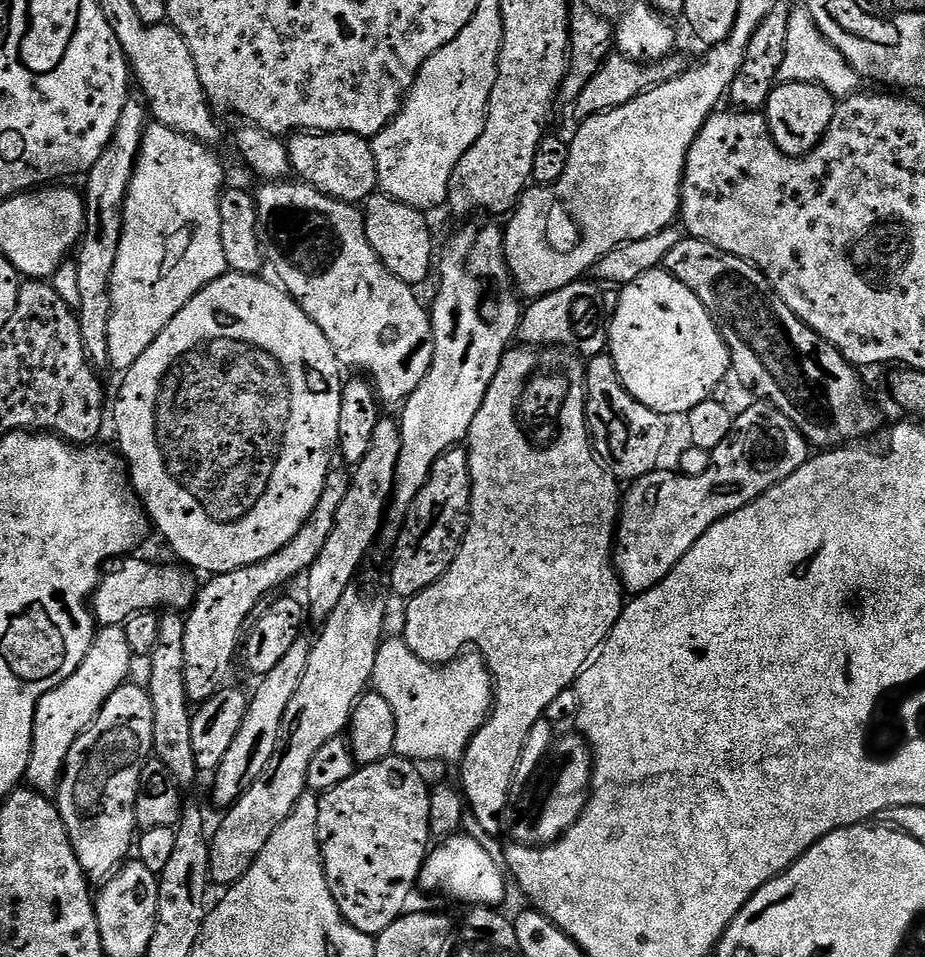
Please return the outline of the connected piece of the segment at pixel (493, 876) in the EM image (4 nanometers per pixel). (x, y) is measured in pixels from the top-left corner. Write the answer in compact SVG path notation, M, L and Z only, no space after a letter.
M459 832L439 841L437 848L435 845L423 862L417 887L464 902L466 906L495 909L503 907L508 880L501 863L498 860L496 862L493 854L482 843L484 842L479 837L466 832Z

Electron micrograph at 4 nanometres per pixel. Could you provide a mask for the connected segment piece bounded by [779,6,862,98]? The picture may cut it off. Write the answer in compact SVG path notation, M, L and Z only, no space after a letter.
M804 6L793 7L789 11L784 57L779 79L785 84L793 84L794 82L817 84L825 88L831 96L837 98L855 96L862 88L862 78L854 70L854 66L850 66L850 62L846 62L843 54L822 35L814 18Z

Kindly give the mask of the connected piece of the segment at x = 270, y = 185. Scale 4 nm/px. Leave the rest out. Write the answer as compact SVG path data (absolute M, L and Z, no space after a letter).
M285 178L282 180L274 180L264 182L259 185L260 189L255 189L256 197L256 213L260 219L260 228L267 230L266 232L266 260L276 271L275 279L279 281L285 292L300 305L301 310L315 322L318 330L322 330L322 334L326 334L326 342L330 342L330 346L334 350L334 354L339 358L341 365L345 369L356 368L357 373L363 374L371 379L376 386L376 391L383 403L403 405L410 394L414 394L414 390L418 390L418 386L422 386L422 378L426 378L426 374L430 370L430 362L434 362L434 334L432 333L432 317L429 309L424 308L420 304L416 304L417 289L411 284L402 282L394 274L390 274L390 270L386 270L386 266L378 258L378 254L374 254L374 246L370 246L370 238L366 238L366 226L364 225L363 211L355 204L347 204L341 200L330 198L326 194L322 194L318 190L314 190L314 186L301 182L296 178Z

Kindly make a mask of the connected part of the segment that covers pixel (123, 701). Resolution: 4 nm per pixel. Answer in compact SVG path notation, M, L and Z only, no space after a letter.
M124 684L94 718L94 722L70 746L64 773L60 775L60 817L85 876L103 882L129 859L138 836L136 799L142 770L153 759L154 706L147 687Z

